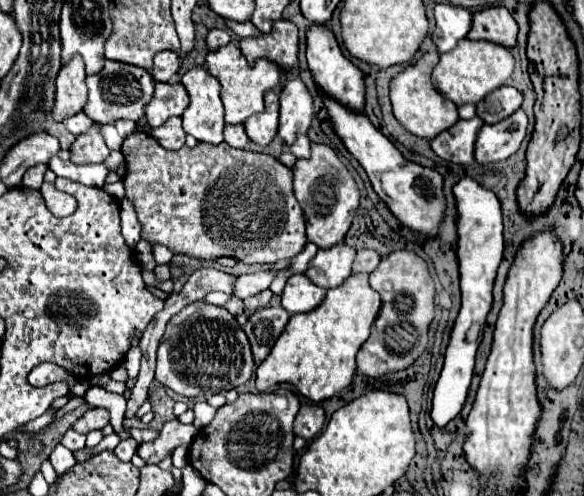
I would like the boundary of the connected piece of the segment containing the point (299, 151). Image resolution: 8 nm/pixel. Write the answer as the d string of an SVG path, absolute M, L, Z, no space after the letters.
M303 135L303 137L297 137L297 143L291 145L291 147L287 147L287 149L289 149L297 159L305 159L305 157L309 157L309 145L311 145L309 137Z

